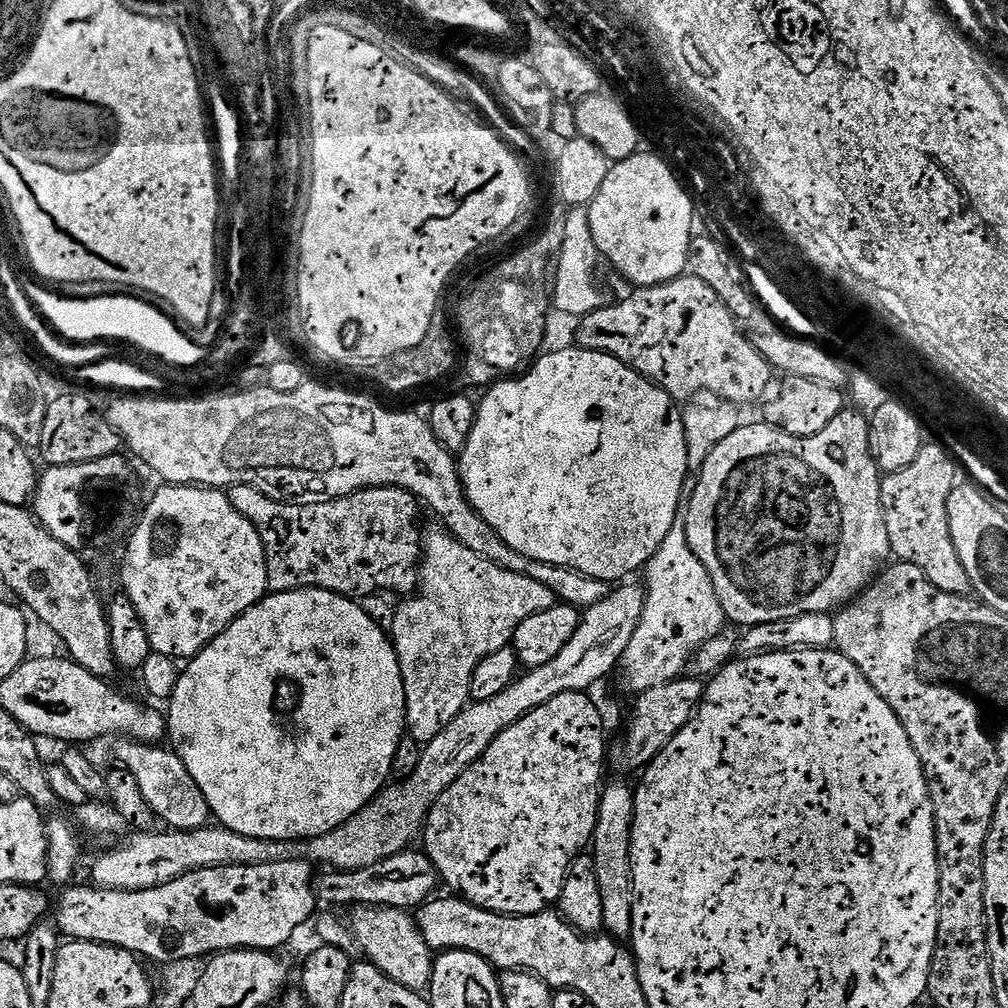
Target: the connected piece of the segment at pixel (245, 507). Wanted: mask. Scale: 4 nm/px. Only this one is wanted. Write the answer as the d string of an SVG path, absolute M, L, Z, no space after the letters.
M233 484L227 494L234 510L245 516L262 538L272 592L325 588L352 598L355 592L367 593L371 584L376 590L397 588L400 592L417 587L422 532L416 529L418 501L405 488L361 488L349 496L319 502L269 500L249 484Z

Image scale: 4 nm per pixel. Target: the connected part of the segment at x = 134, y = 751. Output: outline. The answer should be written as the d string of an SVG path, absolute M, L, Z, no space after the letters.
M120 738L115 741L116 756L123 767L130 769L134 778L138 778L138 786L142 789L142 798L156 815L157 821L165 820L167 827L181 832L191 832L203 828L209 823L208 803L194 778L190 778L190 770L181 762L175 751L164 746L141 744L139 740Z

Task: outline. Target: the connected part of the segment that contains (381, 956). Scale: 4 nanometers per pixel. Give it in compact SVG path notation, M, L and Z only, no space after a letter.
M357 904L351 909L350 931L360 943L363 955L384 976L406 986L412 992L423 993L432 982L433 949L420 932L420 925L402 908Z

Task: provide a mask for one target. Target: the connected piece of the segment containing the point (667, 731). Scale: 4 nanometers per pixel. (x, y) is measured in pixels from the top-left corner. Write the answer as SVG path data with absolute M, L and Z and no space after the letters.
M679 678L662 685L661 688L645 692L642 698L635 701L636 713L633 716L631 713L630 723L623 733L624 740L618 741L610 748L610 764L620 771L617 773L636 771L639 773L647 768L672 738L687 726L694 715L694 706L699 705L704 699L705 685L696 678L686 679Z

